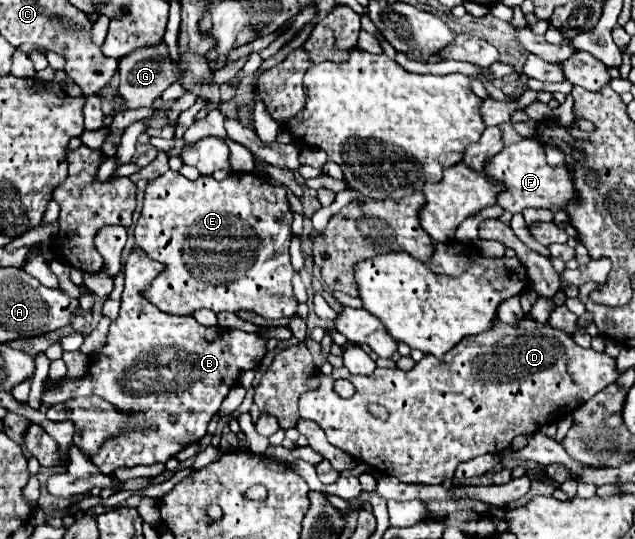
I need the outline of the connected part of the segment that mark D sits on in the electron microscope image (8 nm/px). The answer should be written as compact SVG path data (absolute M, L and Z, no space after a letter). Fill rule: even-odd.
M524 318L518 326L494 322L492 330L466 338L438 360L426 354L412 370L400 368L376 368L368 376L352 376L346 368L336 368L332 374L318 374L320 386L306 390L300 398L300 416L314 420L328 436L328 442L358 462L374 464L388 476L396 476L402 482L442 484L446 478L454 480L458 464L484 454L500 454L510 446L518 434L534 434L546 422L560 422L574 412L582 402L590 400L596 392L616 382L616 362L608 354L600 354L592 348L578 346L570 334ZM336 378L348 378L356 386L356 394L348 400L330 396L330 384ZM380 404L388 410L388 420L380 420L370 414L368 406Z

